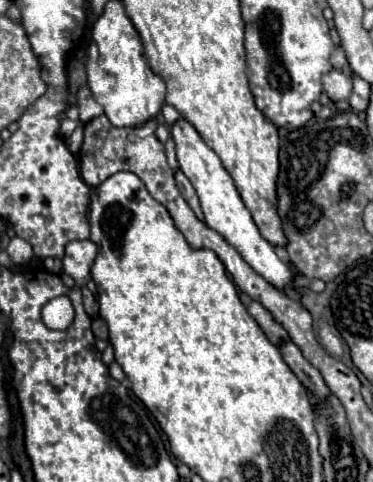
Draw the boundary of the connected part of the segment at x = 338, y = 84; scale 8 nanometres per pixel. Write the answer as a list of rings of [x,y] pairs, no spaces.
[[[330,70],[322,76],[322,86],[326,90],[326,94],[330,96],[330,100],[348,100],[350,92],[352,92],[352,80],[346,72],[340,70]]]

